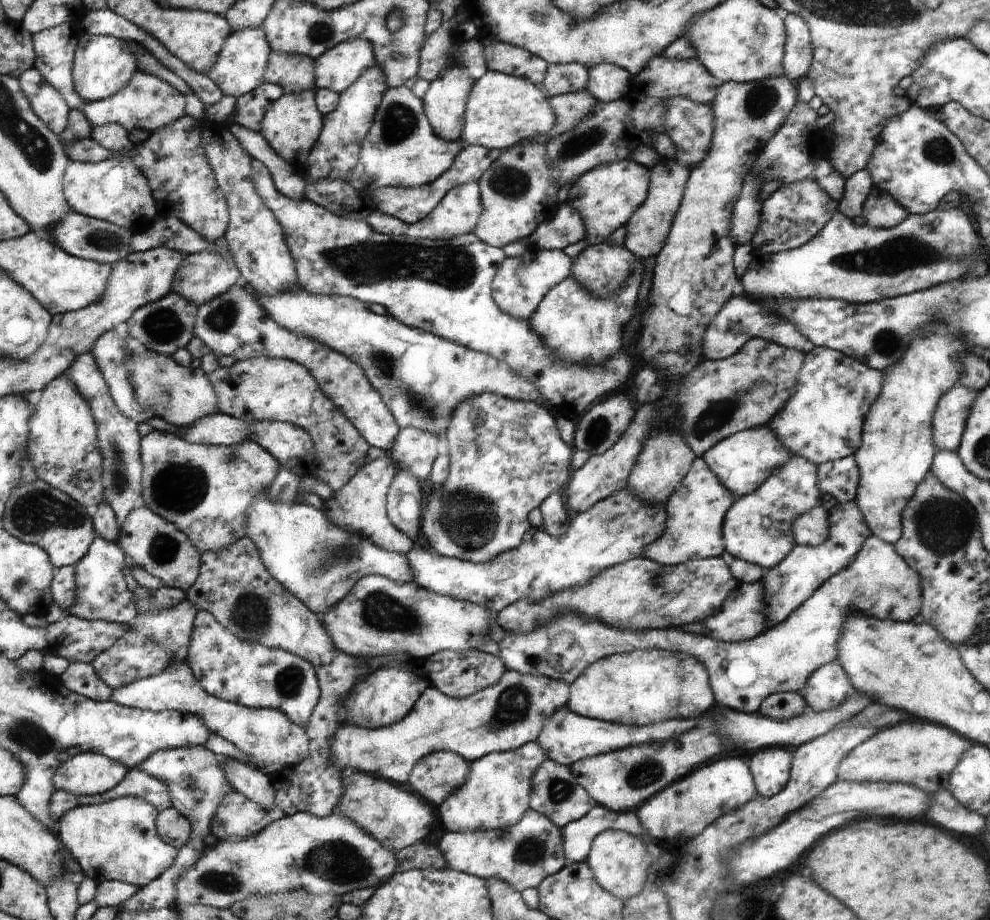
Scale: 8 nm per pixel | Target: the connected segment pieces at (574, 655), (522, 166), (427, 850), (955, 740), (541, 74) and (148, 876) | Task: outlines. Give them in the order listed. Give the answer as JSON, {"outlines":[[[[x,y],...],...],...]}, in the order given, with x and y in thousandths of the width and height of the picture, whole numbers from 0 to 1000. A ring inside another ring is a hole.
{"outlines":[[[[880,582],[856,618],[839,627],[794,675],[774,683],[758,696],[727,698],[713,689],[692,687],[687,683],[625,685],[600,672],[567,667],[543,685],[537,685],[537,689],[510,687],[503,698],[503,713],[509,717],[511,728],[578,743],[602,718],[616,712],[657,705],[687,709],[705,715],[714,726],[723,765],[760,776],[765,775],[779,754],[810,753],[824,728],[846,718],[848,693],[860,671],[877,668],[885,674],[900,674],[899,667],[905,659],[909,659],[909,675],[919,674],[927,667],[927,661],[932,659],[929,626],[917,615],[901,590]]],[[[535,154],[507,163],[503,174],[483,198],[488,217],[488,235],[479,253],[498,268],[509,270],[518,263],[535,260],[548,241],[556,239],[564,224],[564,196],[553,175],[549,155]]],[[[420,915],[418,920],[411,920],[400,928],[404,939],[404,946],[400,946],[400,949],[414,945],[446,946],[452,942],[451,935],[440,918]]],[[[917,780],[909,787],[886,793],[883,800],[865,811],[852,824],[845,839],[847,848],[855,850],[919,852],[941,864],[957,857],[964,833],[982,810],[980,803],[957,790]]],[[[493,46],[489,50],[494,76],[535,86],[543,91],[552,87],[556,71],[544,60],[510,46]]],[[[125,866],[96,875],[79,876],[61,891],[60,905],[67,921],[80,935],[86,949],[101,961],[105,958],[123,958],[142,965],[164,953],[178,939],[182,923],[170,916],[161,904],[161,877],[147,867]]]]}

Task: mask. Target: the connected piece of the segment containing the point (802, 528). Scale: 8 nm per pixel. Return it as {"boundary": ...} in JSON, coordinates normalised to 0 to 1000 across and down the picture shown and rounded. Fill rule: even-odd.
{"boundary":[[[829,550],[811,559],[801,570],[804,591],[830,593],[839,584],[839,559]]]}

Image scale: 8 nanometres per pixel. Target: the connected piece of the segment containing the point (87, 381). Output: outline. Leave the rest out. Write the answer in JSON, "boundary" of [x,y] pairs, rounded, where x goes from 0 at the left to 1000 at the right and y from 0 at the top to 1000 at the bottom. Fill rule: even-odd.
{"boundary":[[[85,385],[75,398],[67,405],[77,415],[77,420],[84,426],[85,433],[93,439],[93,446],[101,463],[101,489],[105,491],[105,526],[107,541],[113,547],[119,561],[119,567],[124,572],[132,557],[137,552],[139,541],[144,539],[145,512],[144,503],[144,475],[142,461],[129,454],[113,430],[112,420],[105,411],[104,403],[95,385]]]}

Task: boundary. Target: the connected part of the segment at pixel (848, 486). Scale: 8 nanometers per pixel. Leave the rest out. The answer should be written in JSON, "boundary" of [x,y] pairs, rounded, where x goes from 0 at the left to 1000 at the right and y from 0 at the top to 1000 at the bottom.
{"boundary":[[[863,495],[827,505],[827,528],[831,538],[842,539],[846,547],[864,543],[869,522],[868,507]]]}

